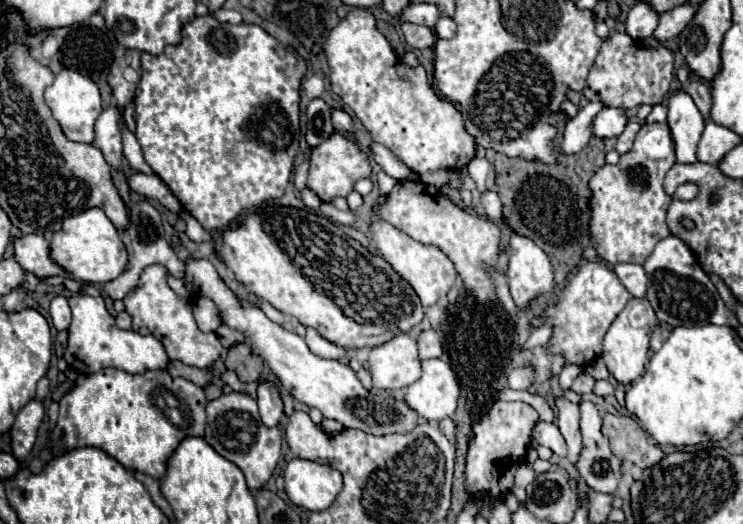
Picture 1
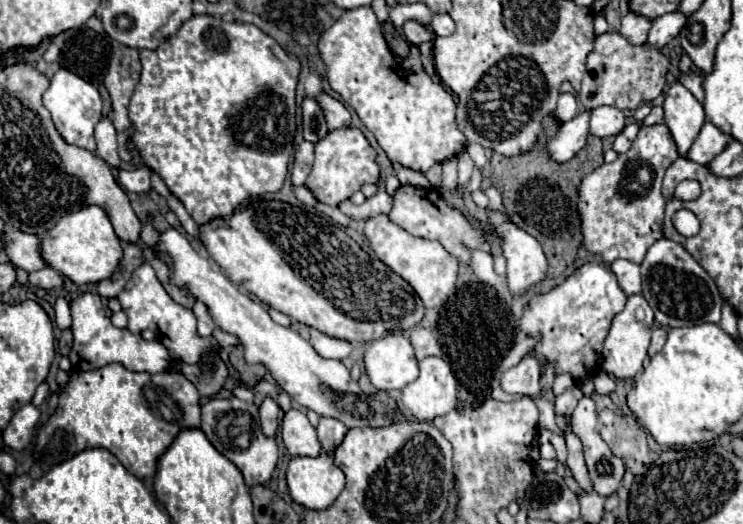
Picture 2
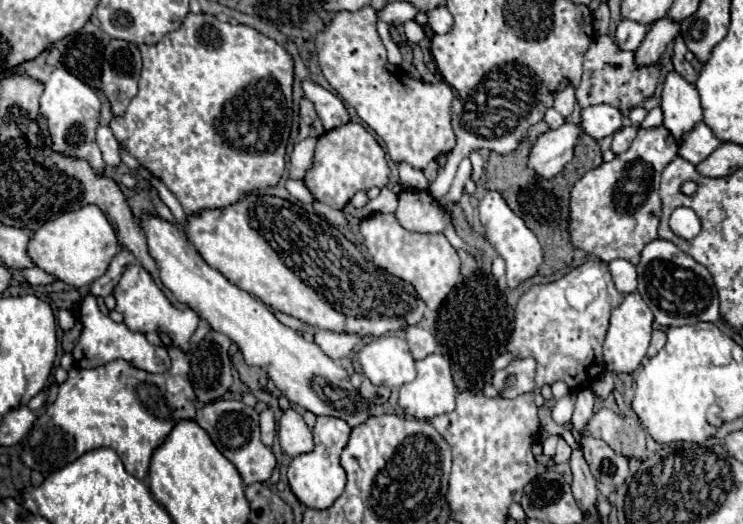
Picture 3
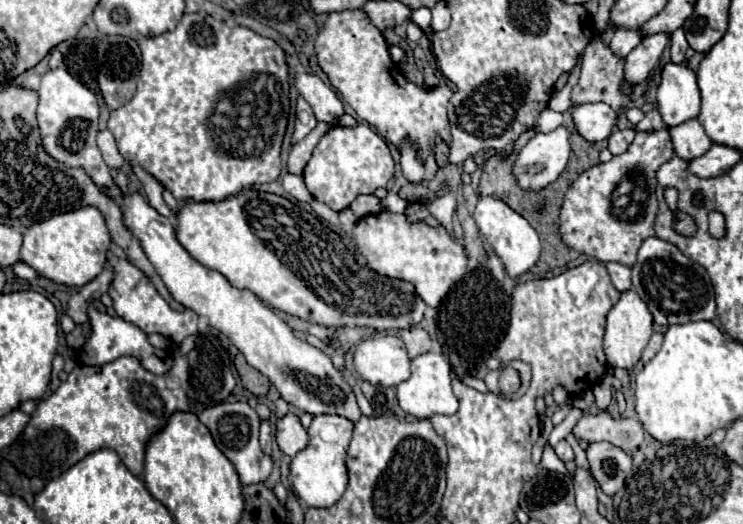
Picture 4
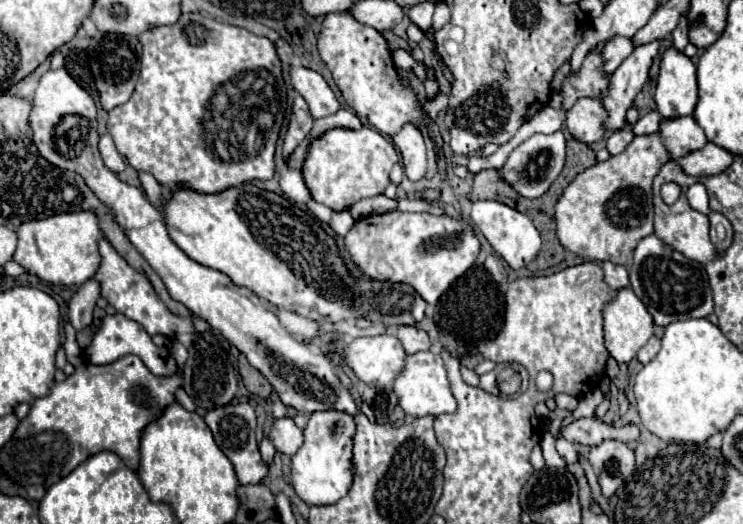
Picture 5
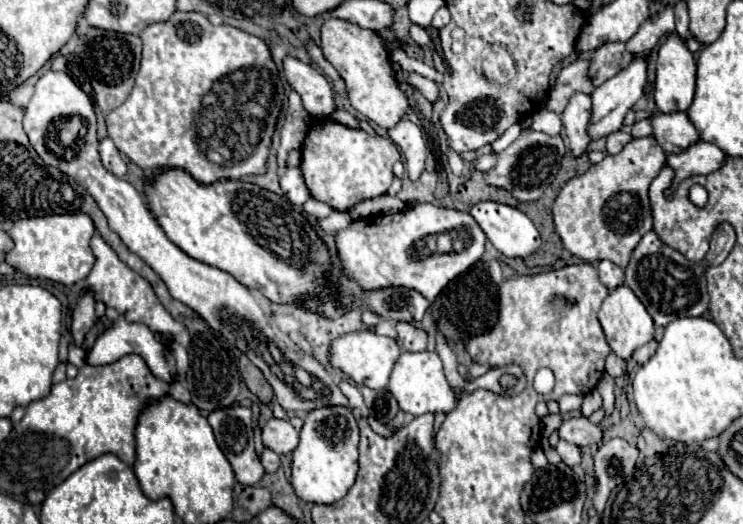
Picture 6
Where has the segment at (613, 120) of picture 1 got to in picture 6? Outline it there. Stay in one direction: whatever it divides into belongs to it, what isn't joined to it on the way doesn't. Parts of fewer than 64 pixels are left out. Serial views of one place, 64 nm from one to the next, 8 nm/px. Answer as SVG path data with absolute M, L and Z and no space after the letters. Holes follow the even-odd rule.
M576 92L576 94L572 94L564 112L560 114L564 130L566 130L566 138L570 142L572 156L582 156L586 152L586 146L590 144L590 136L586 132L586 124L590 120L590 110L592 110L590 96Z

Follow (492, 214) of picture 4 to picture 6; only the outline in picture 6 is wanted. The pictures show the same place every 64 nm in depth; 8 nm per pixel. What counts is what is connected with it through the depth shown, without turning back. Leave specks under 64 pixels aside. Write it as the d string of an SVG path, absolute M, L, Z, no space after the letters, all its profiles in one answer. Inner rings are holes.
M480 202L470 214L486 232L488 240L506 256L526 258L540 248L540 234L534 222L518 208L498 202Z

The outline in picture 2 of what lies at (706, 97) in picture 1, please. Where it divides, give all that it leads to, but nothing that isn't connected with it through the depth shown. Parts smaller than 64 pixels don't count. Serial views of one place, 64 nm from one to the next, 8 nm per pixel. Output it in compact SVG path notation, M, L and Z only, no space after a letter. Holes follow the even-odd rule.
M688 72L688 74L680 74L678 76L680 78L680 82L702 102L704 100L704 92L702 92L702 76L700 74L696 74L696 72Z

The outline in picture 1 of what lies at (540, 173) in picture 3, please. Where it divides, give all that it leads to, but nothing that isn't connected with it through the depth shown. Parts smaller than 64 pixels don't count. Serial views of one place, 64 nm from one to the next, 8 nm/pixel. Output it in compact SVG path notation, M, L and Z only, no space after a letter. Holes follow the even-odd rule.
M588 102L588 104L584 104L580 108L580 112L572 120L568 120L564 136L562 136L562 142L560 142L560 152L562 154L566 154L566 156L576 154L588 144L588 140L592 136L594 116L602 108L604 108L602 102Z

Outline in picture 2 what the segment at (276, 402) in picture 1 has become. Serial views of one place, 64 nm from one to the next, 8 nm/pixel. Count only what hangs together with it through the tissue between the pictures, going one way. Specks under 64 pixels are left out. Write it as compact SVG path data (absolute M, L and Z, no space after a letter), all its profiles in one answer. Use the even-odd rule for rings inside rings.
M266 398L260 406L260 422L262 422L262 432L264 436L274 436L276 434L276 428L278 428L278 410L280 406L272 400L272 398Z

